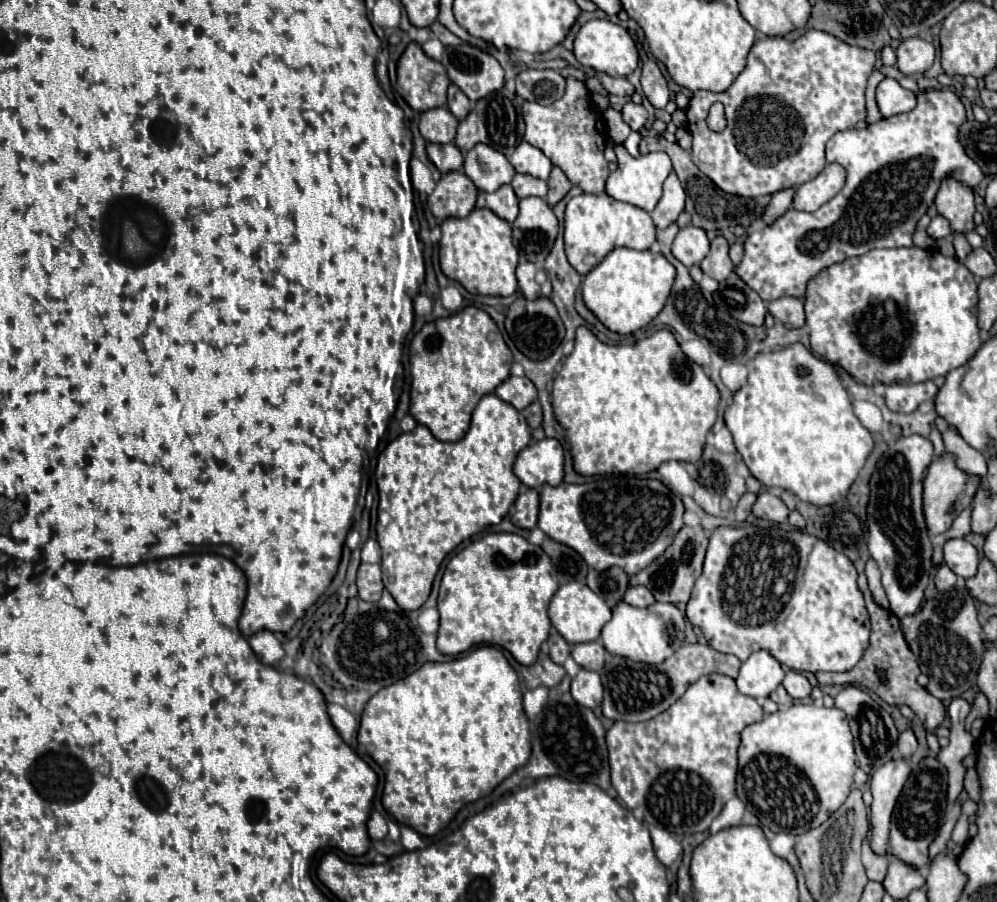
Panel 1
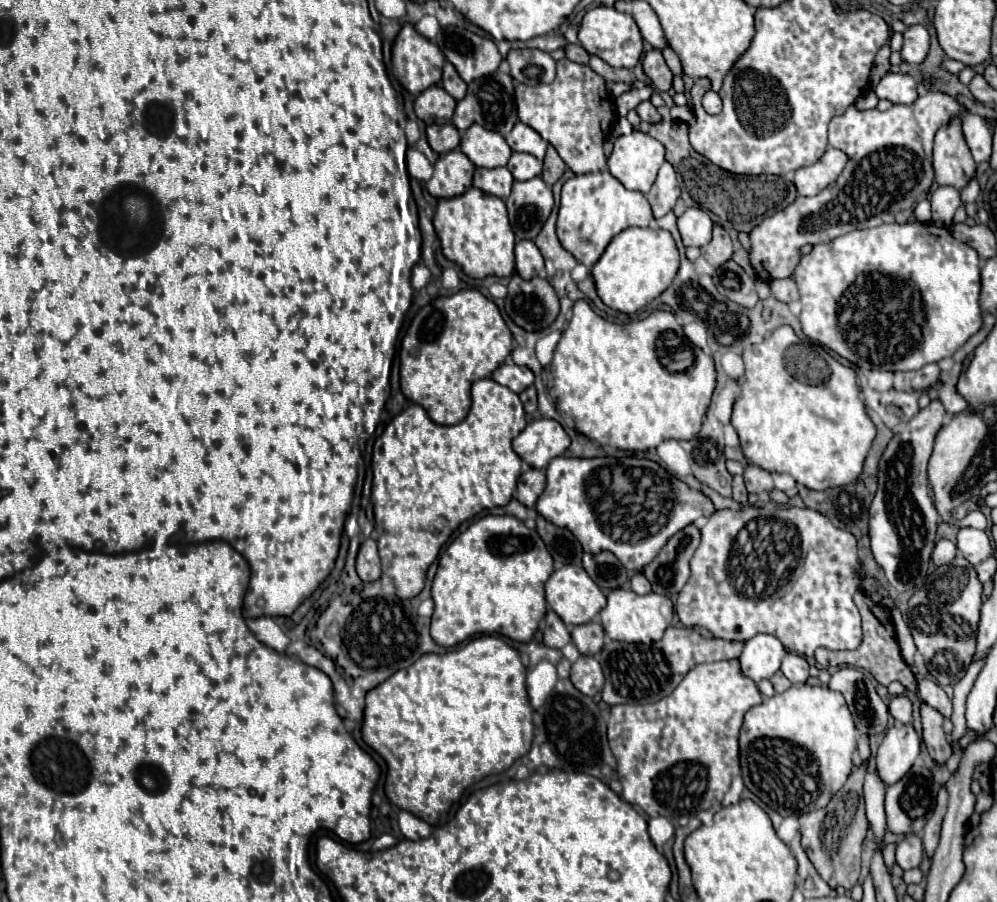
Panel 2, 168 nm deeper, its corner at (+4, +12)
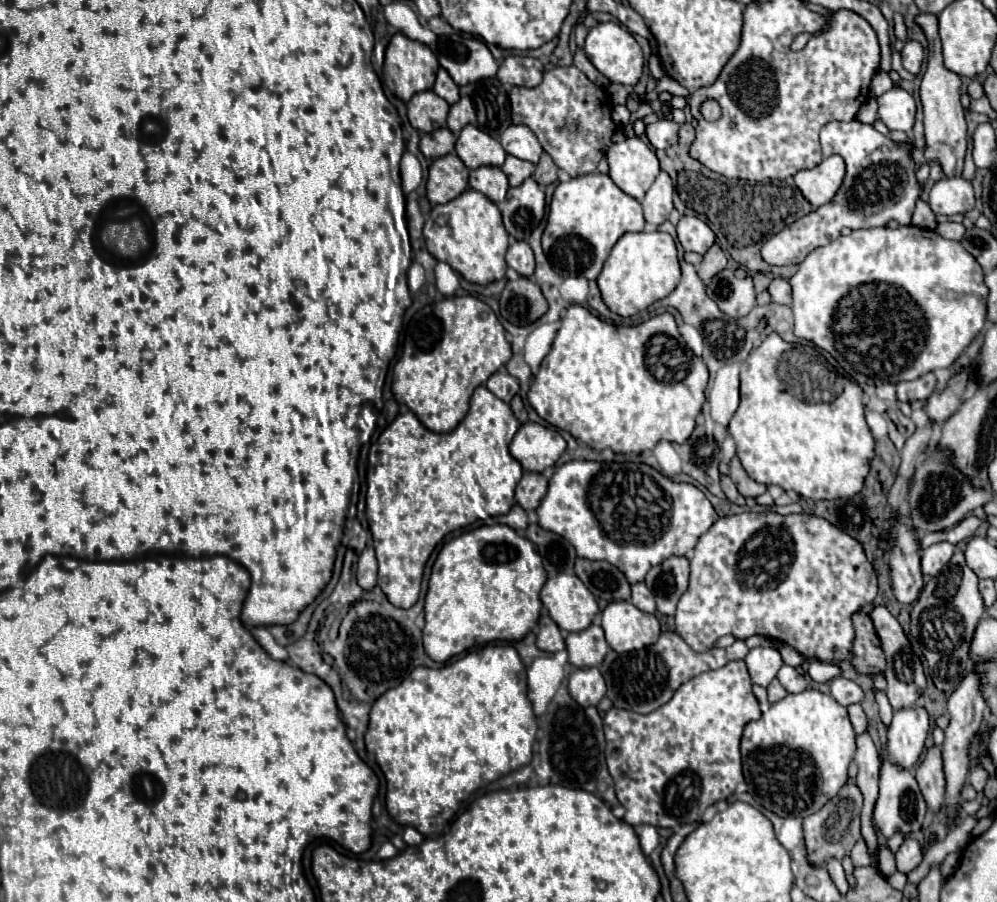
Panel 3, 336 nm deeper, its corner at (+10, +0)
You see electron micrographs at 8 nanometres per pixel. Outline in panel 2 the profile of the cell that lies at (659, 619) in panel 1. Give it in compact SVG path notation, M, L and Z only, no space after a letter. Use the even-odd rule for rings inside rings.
M612 590L608 594L608 604L606 608L600 612L600 620L602 620L602 626L606 630L606 634L612 638L612 640L618 640L618 642L642 642L642 644L648 644L648 642L656 642L662 638L664 630L670 626L672 622L672 602L666 598L666 596L660 596L660 594L646 594L646 596L638 596L636 592L632 590Z

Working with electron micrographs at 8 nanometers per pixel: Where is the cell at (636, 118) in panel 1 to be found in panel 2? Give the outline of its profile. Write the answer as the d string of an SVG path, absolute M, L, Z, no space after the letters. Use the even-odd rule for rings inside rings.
M648 100L642 102L636 110L638 110L638 116L640 116L644 122L648 122L648 124L656 124L656 122L662 120L662 116L658 114L658 110L656 110Z

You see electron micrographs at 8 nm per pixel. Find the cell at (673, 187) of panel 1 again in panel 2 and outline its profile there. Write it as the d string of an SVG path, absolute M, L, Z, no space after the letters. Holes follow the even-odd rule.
M664 162L660 166L658 178L656 178L654 186L650 188L650 192L646 194L646 198L652 206L654 218L662 218L664 214L668 214L674 208L676 200L680 198L680 188L678 188L676 172L670 162Z

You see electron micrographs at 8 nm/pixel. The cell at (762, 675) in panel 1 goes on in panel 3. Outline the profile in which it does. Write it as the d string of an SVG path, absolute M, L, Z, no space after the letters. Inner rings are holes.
M752 648L744 662L748 666L752 684L758 684L764 688L776 678L780 666L784 664L782 656L776 648Z

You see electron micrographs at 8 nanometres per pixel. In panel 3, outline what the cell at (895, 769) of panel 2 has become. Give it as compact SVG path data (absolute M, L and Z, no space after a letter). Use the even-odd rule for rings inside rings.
M924 708L896 710L892 724L888 728L886 742L888 760L904 770L912 770L924 750L928 726L930 720Z

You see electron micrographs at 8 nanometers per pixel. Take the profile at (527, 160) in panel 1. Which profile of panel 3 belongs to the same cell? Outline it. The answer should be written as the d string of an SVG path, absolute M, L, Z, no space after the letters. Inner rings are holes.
M510 126L500 136L500 144L506 150L506 154L512 154L520 160L528 160L532 164L538 164L540 154L544 152L538 138L526 126Z

